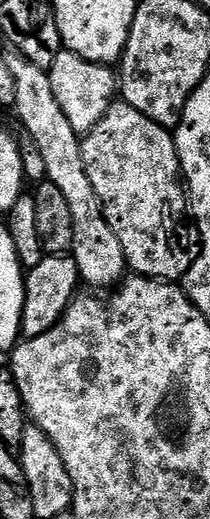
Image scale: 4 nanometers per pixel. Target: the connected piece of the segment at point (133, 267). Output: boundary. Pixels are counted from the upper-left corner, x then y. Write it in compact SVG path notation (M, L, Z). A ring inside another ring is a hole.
M120 99L81 140L80 150L86 175L90 175L90 183L94 183L94 191L104 204L104 214L114 235L118 235L118 243L122 243L128 269L141 277L179 282L192 266L193 254L184 250L184 245L176 234L180 229L180 220L186 217L186 189L182 184L175 136L158 123L154 123L154 119L146 119L142 111L134 111L134 107Z

